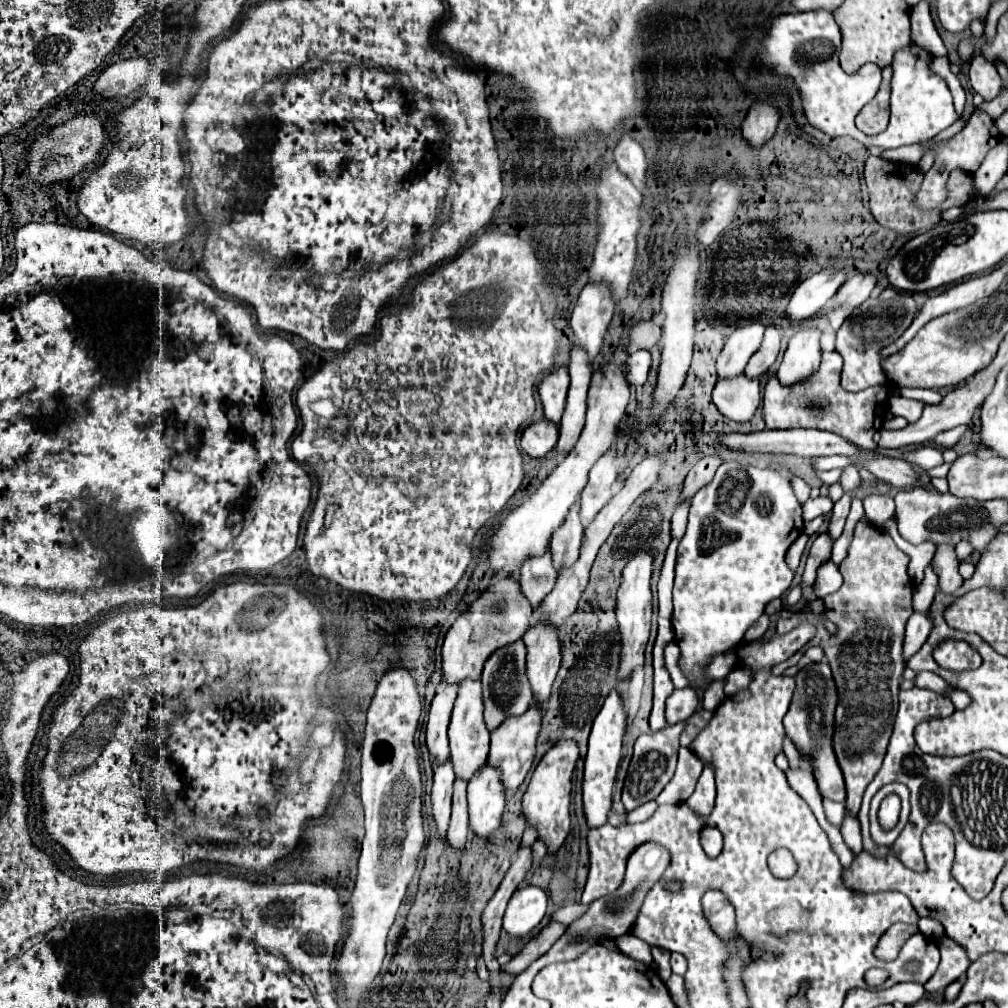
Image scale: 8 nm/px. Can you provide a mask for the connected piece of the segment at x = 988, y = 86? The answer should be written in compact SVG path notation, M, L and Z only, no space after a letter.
M982 54L974 56L970 62L970 84L976 94L980 94L984 100L994 100L1002 90L1002 78L996 72L994 64L988 62Z

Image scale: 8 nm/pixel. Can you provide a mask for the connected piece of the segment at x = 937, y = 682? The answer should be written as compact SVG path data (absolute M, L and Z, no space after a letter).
M918 672L916 678L914 678L914 686L918 688L928 688L928 690L934 690L934 692L940 692L942 696L946 696L948 690L952 690L950 684L946 684L938 674L934 672Z

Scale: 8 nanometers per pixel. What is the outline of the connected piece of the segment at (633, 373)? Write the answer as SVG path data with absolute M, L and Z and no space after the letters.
M630 350L628 352L630 356L626 358L626 378L628 378L628 384L632 386L642 386L648 378L648 372L650 372L650 352L648 350Z

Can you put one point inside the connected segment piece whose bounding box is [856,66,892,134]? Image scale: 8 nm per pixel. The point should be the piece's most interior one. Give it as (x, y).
(873, 118)

